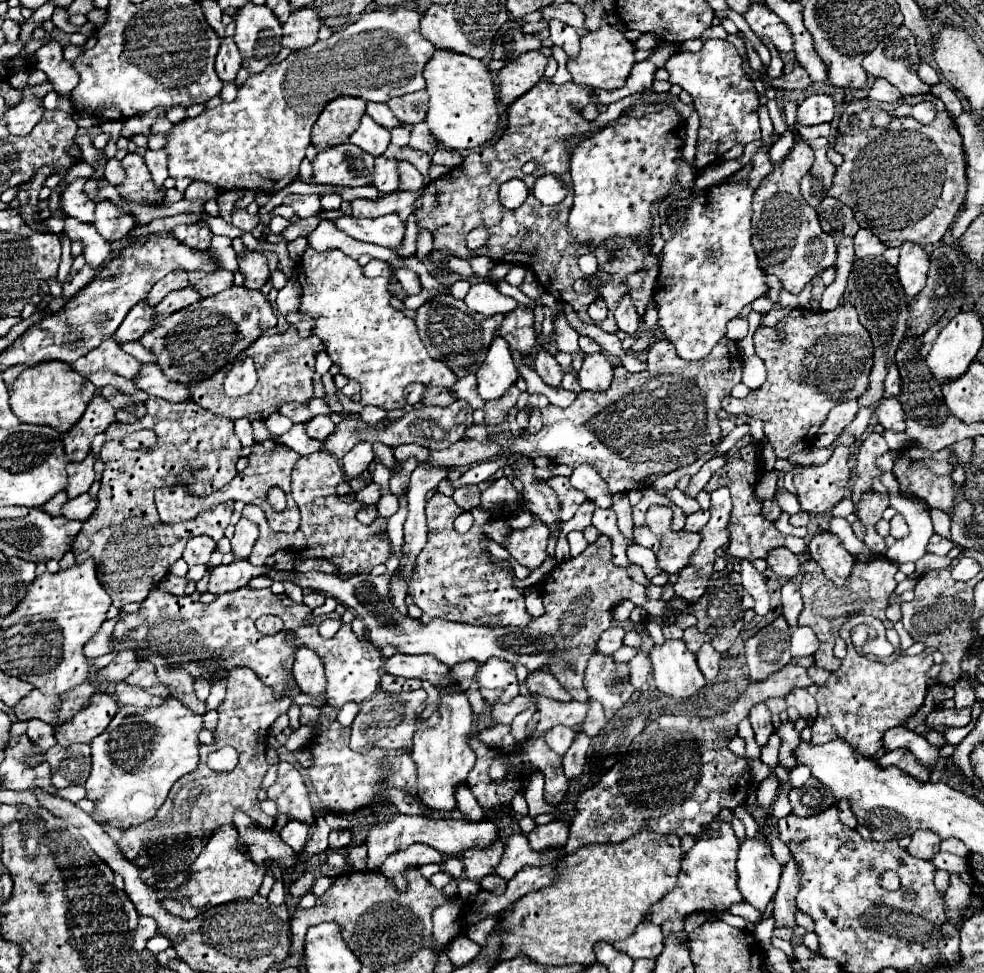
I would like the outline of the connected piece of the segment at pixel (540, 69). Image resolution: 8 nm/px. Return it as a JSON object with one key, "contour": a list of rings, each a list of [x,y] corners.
{"contour":[[[528,51],[518,59],[506,63],[498,71],[498,97],[502,105],[510,105],[514,99],[530,91],[544,73],[546,57],[540,51]]]}

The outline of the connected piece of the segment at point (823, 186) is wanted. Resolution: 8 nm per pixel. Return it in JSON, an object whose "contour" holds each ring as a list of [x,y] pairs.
{"contour":[[[820,137],[820,139],[814,139],[810,143],[810,147],[814,149],[814,155],[816,155],[816,161],[812,165],[812,169],[802,177],[802,197],[812,205],[812,207],[818,207],[820,205],[820,199],[824,199],[832,187],[832,177],[834,177],[834,165],[830,163],[828,159],[828,149],[830,149],[830,143],[828,139]]]}

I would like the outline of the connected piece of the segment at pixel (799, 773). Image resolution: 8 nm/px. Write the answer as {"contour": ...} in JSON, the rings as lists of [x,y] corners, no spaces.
{"contour":[[[794,767],[794,769],[790,771],[790,779],[788,779],[788,783],[796,789],[796,787],[800,787],[800,783],[806,781],[808,777],[810,777],[810,769],[808,769],[808,767]]]}

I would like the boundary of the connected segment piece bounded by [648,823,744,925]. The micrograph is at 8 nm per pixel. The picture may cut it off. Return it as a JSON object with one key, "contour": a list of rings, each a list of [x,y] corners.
{"contour":[[[720,823],[720,829],[714,837],[700,837],[696,845],[684,855],[682,869],[678,873],[678,883],[674,891],[670,891],[664,899],[652,905],[648,919],[656,925],[662,925],[666,919],[684,919],[694,911],[728,911],[730,905],[740,903],[744,897],[738,889],[738,873],[736,873],[736,857],[738,857],[740,841],[734,835],[730,823]]]}

